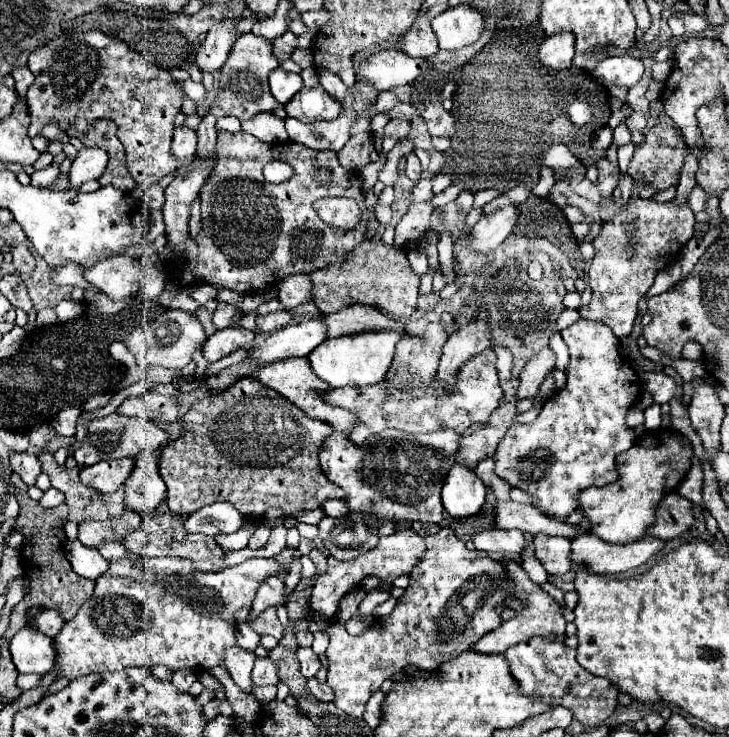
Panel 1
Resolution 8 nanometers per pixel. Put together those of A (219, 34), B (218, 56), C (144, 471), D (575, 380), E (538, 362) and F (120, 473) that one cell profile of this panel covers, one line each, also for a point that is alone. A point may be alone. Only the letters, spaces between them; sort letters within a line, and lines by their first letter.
A B
C
D
E
F

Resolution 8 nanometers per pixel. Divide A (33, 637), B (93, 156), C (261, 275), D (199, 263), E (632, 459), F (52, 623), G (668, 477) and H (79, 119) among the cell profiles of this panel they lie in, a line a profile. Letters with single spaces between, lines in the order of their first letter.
A
B
C D
E G
F
H

